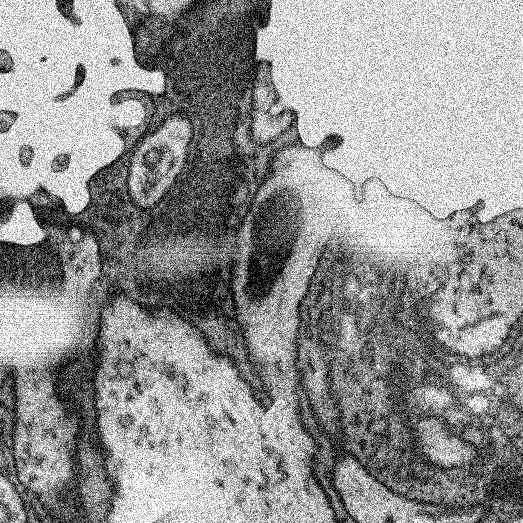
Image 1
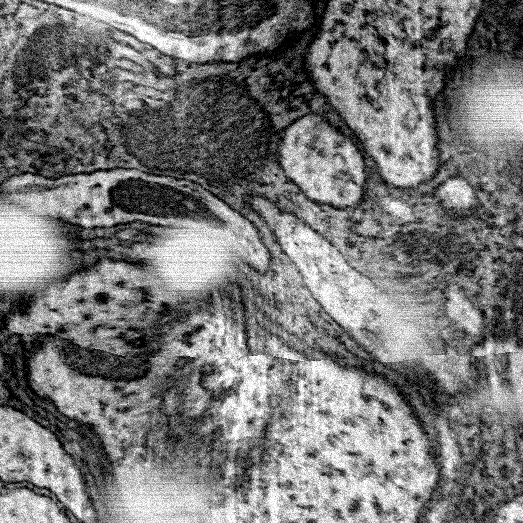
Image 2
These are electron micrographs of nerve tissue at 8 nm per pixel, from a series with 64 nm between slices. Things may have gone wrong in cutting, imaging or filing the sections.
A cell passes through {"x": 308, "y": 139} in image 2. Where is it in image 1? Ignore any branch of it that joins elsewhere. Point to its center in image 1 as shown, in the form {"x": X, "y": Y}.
{"x": 154, "y": 167}

